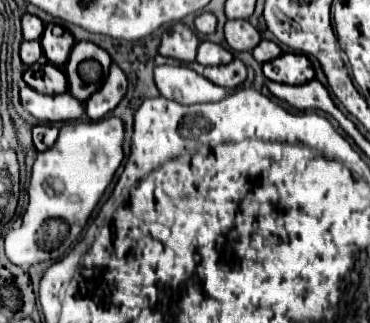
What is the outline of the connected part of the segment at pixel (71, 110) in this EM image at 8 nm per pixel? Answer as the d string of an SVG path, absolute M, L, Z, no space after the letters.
M22 84L20 102L32 116L46 122L68 122L68 120L80 120L84 116L84 104L78 104L78 100L70 96L70 92L48 96L36 92L28 84Z

